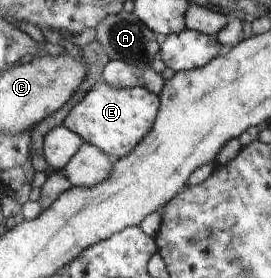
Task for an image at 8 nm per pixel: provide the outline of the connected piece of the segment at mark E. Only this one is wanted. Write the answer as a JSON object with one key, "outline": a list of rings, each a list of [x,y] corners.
{"outline":[[[100,81],[71,109],[63,125],[76,132],[84,143],[99,147],[113,161],[118,161],[144,139],[156,119],[159,107],[159,95],[145,87],[122,89]]]}

